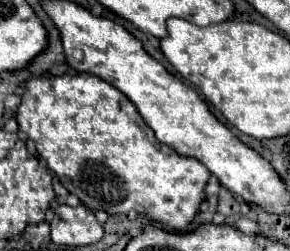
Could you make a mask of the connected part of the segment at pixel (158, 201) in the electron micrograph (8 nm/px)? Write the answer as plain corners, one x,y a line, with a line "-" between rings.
66,73
60,77
30,77
16,109
16,121
20,131
36,143
36,151
46,161
48,169
88,209
102,209
110,215
126,215
134,209
174,231
184,229
198,213
198,205
204,199
204,185
210,177
206,167
202,167
194,157
178,155
170,147
162,145
154,137
154,131
140,119
132,101
96,75

